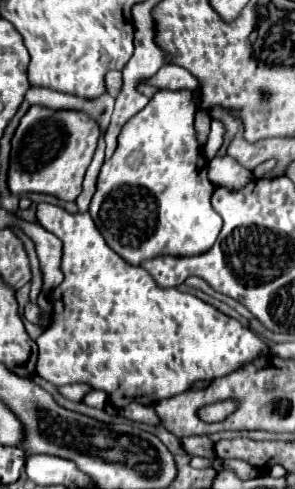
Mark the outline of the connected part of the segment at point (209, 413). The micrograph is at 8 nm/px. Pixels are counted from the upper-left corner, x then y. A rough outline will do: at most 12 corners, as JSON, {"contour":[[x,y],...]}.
{"contour":[[236,401],[208,405],[198,411],[206,423],[224,421],[236,411]]}

